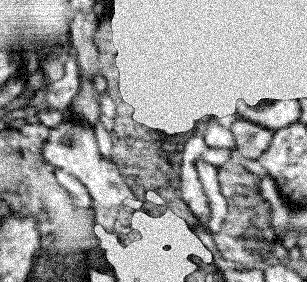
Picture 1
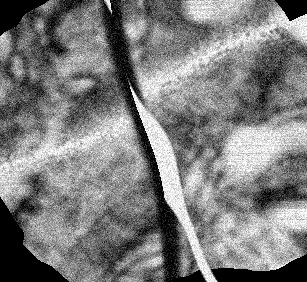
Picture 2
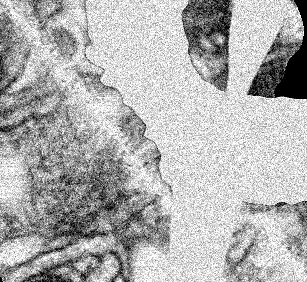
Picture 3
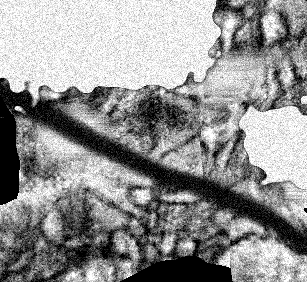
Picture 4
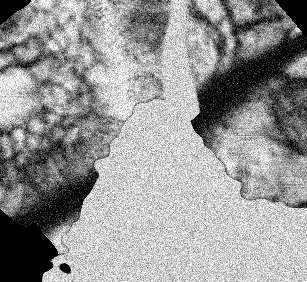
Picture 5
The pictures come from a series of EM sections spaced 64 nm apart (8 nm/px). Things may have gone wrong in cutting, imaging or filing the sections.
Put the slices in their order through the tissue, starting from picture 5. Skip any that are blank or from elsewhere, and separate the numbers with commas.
5, 2, 1, 3, 4

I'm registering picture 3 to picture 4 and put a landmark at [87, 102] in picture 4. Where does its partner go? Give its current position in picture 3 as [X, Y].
[113, 219]

